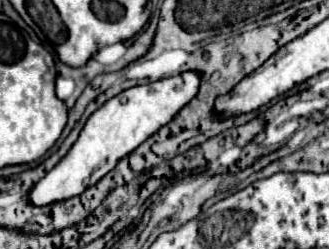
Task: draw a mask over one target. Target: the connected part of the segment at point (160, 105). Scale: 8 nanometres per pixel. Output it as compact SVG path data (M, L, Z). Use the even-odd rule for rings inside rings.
M188 71L176 77L126 89L120 95L106 101L88 117L84 129L80 131L76 143L70 147L66 157L28 191L28 203L36 207L52 205L56 201L76 197L84 193L88 187L96 185L108 171L116 167L116 163L122 157L132 153L140 143L144 143L144 139L154 135L164 123L172 121L172 117L196 95L198 87L200 77Z

